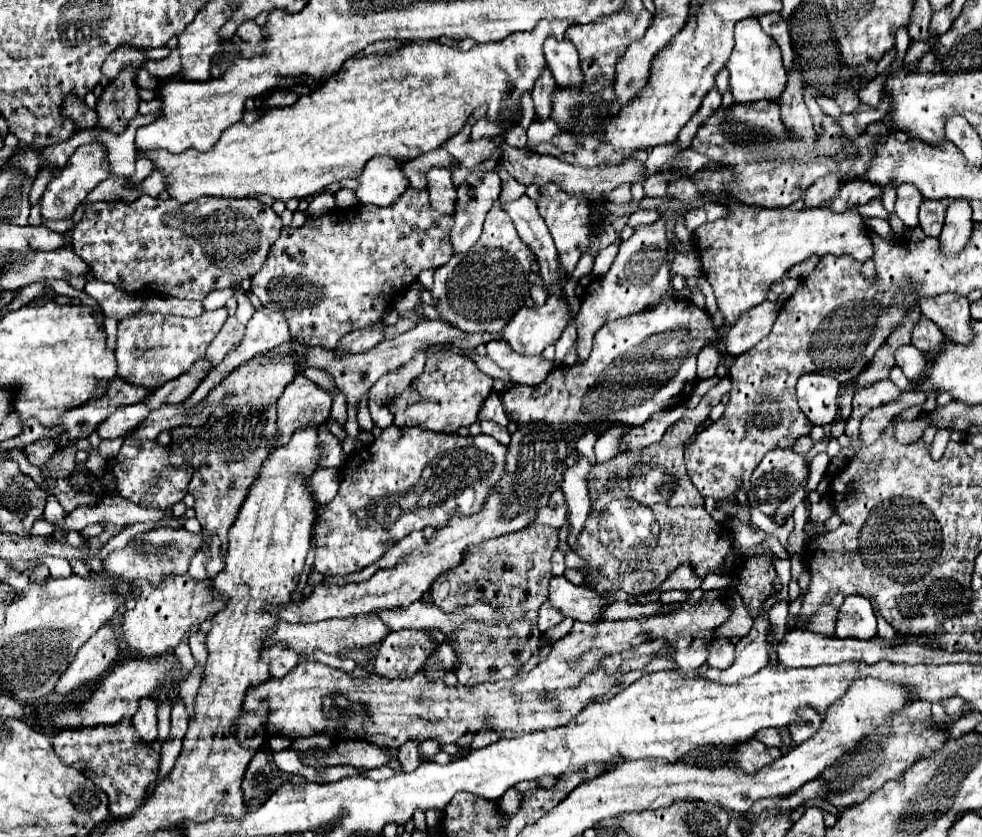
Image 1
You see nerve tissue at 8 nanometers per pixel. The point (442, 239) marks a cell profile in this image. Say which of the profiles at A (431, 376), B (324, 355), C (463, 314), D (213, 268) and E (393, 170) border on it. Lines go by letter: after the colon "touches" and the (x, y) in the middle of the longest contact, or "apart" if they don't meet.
A: apart
B: touches (322, 347)
C: touches (445, 263)
D: touches (268, 252)
E: touches (385, 205)

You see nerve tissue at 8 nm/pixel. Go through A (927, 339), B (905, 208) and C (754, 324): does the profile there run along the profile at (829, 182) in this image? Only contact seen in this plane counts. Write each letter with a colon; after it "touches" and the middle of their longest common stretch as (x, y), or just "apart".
A: apart
B: apart
C: apart

